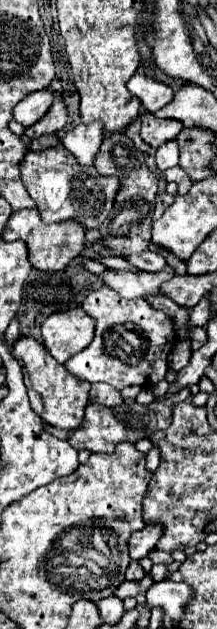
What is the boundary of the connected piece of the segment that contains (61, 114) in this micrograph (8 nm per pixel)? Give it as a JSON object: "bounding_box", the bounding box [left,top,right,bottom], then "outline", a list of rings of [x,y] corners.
{"bounding_box":[25,95,67,139],"outline":[[[55,95],[55,101],[53,101],[53,107],[49,109],[49,113],[43,117],[43,121],[37,121],[35,125],[27,127],[25,129],[25,135],[29,139],[37,139],[41,135],[51,135],[51,133],[57,133],[65,127],[67,123],[67,109],[65,109],[65,103],[61,99],[61,95]]]}

